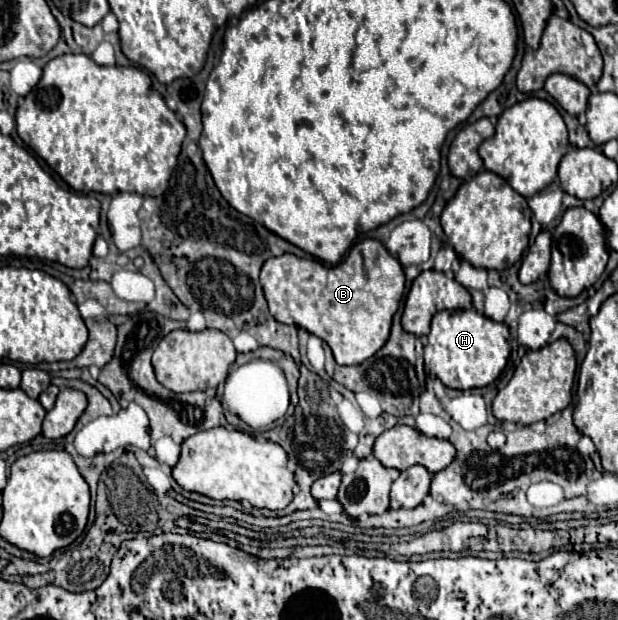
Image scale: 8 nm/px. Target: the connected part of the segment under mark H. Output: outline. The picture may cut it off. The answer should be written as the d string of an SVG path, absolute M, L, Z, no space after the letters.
M442 310L432 318L432 330L424 346L424 362L444 386L470 390L494 382L504 370L510 350L512 338L504 322L494 322L476 310Z

